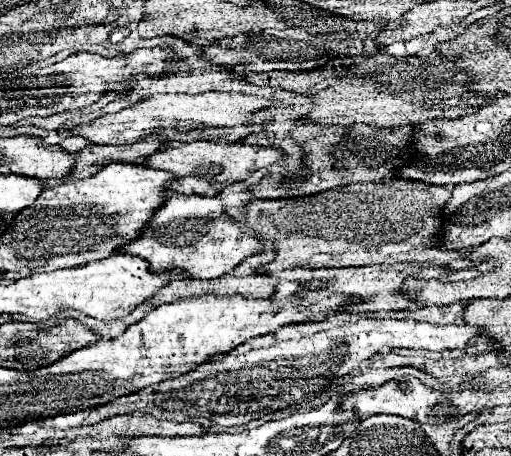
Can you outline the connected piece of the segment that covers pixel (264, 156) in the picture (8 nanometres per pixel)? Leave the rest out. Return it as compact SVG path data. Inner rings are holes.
M193 141L193 143L171 143L147 159L143 159L143 167L163 169L175 175L173 183L167 183L167 191L171 193L197 193L197 195L215 195L223 187L247 179L251 171L259 167L273 165L281 157L281 151L257 145L239 145L239 143L215 143L215 141Z

